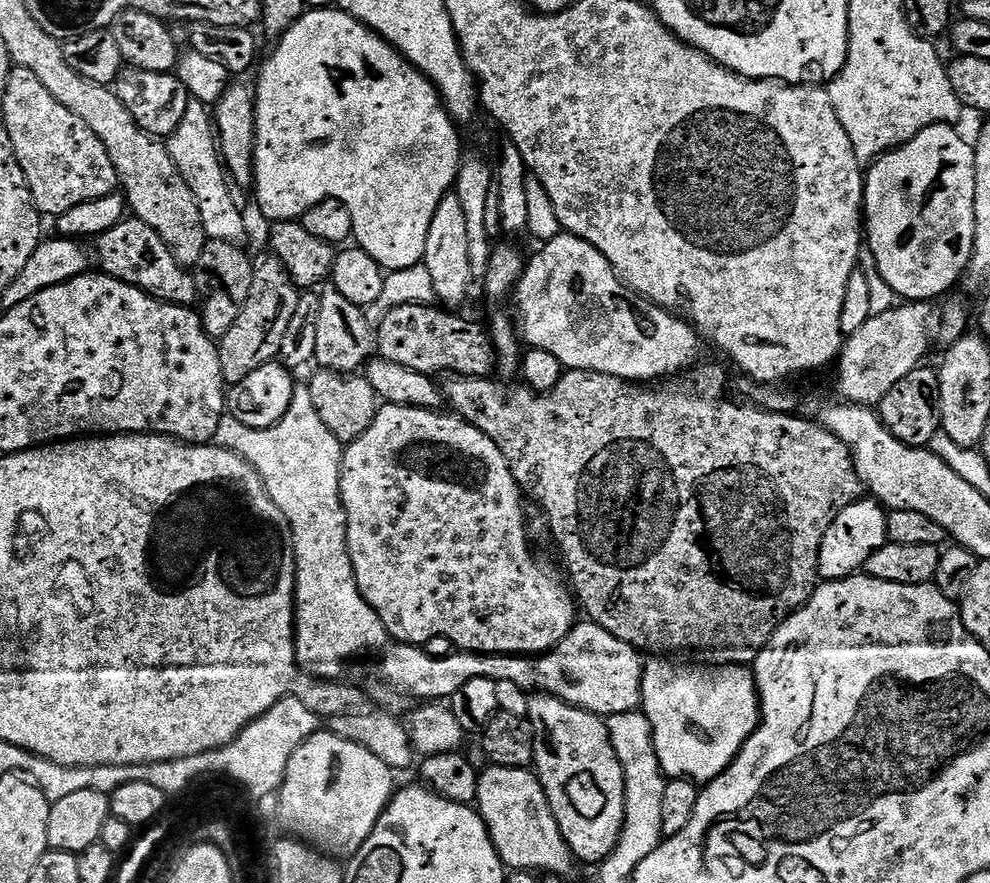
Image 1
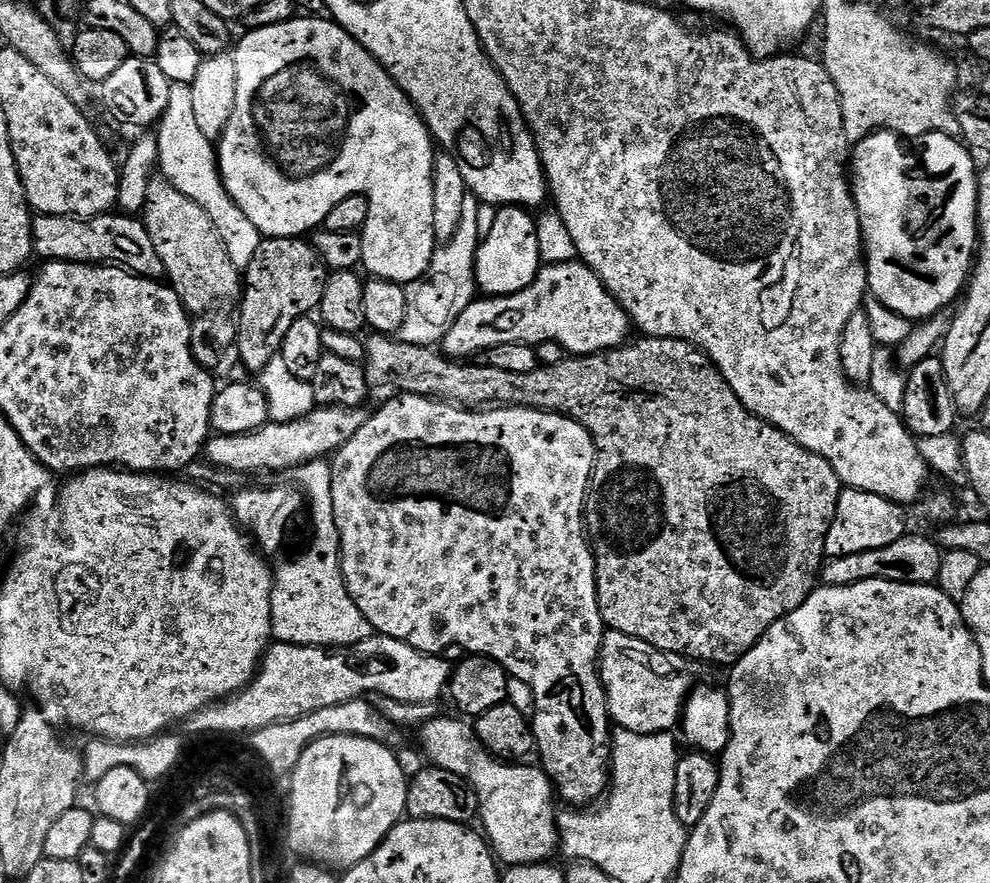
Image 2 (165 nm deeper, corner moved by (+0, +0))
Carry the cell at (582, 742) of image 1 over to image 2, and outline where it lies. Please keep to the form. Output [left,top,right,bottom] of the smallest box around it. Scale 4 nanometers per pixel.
[332,394,610,806]

